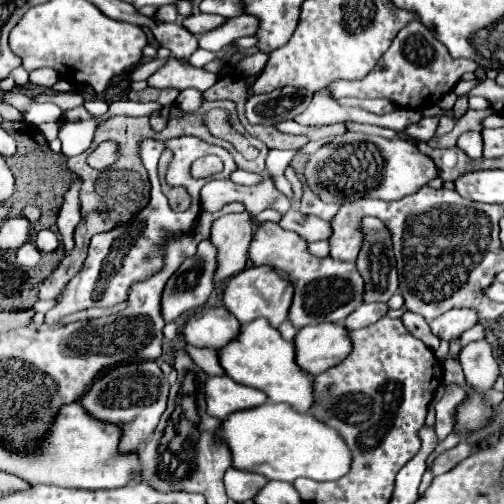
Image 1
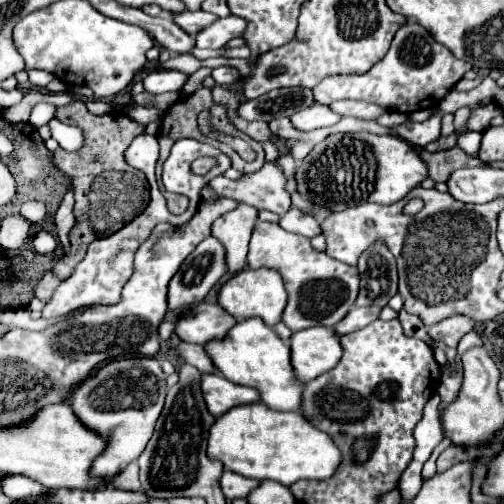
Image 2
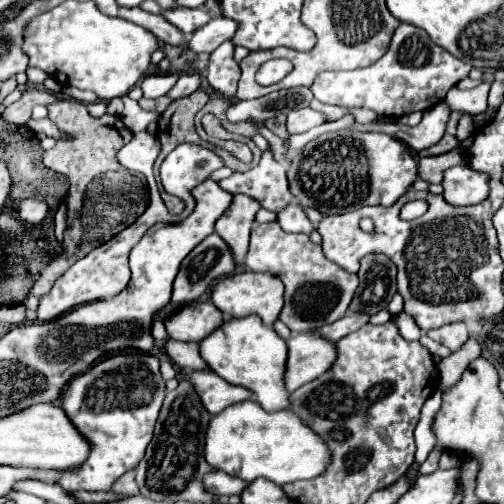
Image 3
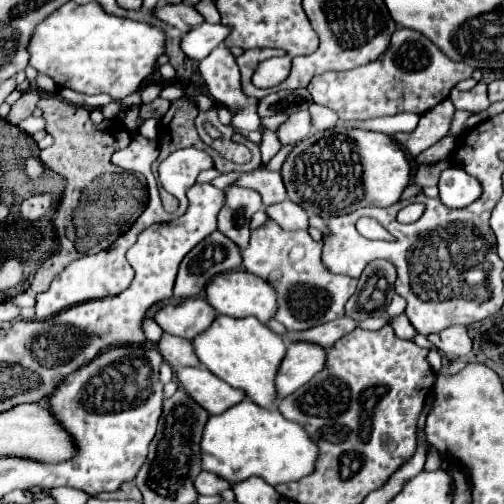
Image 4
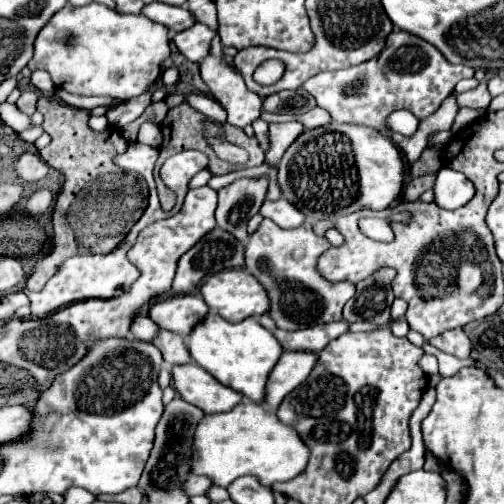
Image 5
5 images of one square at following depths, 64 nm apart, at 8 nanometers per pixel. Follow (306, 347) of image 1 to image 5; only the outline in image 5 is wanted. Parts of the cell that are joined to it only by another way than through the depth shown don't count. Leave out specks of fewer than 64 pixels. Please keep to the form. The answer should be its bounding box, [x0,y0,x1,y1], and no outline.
[262,352,316,412]

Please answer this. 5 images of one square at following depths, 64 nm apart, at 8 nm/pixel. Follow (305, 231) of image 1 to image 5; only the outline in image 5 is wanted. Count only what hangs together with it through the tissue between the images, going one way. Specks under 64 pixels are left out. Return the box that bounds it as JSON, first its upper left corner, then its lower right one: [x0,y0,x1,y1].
[260,200,304,228]

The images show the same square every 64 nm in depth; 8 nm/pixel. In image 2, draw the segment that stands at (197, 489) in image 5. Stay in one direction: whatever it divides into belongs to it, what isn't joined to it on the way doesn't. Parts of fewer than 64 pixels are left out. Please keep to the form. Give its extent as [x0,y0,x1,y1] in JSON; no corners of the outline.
[220,470,258,500]

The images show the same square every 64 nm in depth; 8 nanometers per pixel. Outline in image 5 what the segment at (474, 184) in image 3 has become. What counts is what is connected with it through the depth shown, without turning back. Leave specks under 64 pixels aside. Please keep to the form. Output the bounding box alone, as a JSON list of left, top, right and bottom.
[434,168,474,210]

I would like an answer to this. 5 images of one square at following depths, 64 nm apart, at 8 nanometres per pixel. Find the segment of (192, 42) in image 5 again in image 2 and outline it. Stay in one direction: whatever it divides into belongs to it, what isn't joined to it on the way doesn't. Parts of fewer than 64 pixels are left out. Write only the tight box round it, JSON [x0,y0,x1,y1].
[196,16,246,48]

